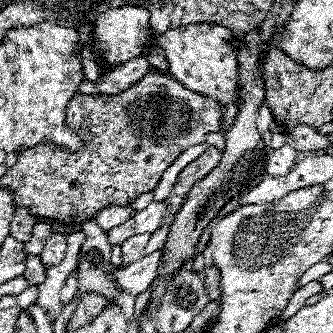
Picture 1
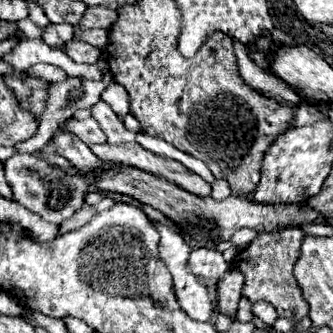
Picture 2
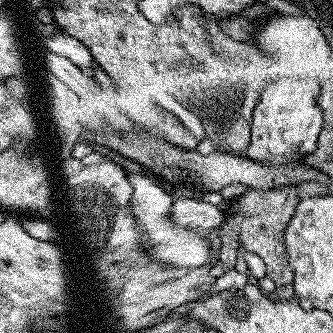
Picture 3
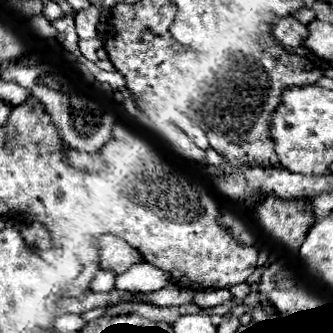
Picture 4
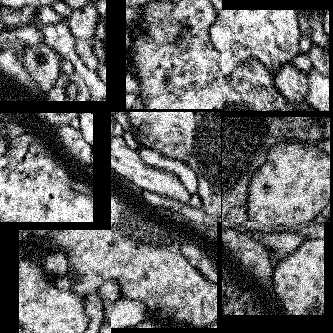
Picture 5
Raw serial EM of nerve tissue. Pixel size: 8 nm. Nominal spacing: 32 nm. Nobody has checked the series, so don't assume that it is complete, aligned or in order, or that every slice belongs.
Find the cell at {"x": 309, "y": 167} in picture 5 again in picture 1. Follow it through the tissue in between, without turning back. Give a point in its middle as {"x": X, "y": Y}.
{"x": 199, "y": 57}

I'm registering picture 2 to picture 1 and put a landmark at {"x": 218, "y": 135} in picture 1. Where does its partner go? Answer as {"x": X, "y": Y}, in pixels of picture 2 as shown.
{"x": 227, "y": 186}

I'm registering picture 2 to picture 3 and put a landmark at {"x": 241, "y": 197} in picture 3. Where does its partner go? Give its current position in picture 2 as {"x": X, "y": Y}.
{"x": 248, "y": 244}

